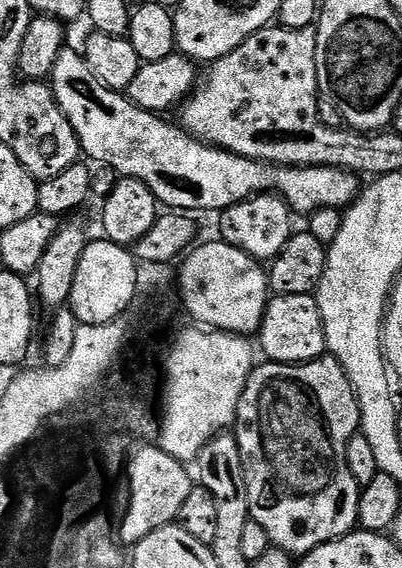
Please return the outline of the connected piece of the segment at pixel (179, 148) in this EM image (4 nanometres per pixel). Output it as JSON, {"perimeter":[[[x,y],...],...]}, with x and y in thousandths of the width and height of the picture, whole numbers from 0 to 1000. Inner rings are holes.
{"perimeter":[[[159,83],[122,148],[152,195],[197,241],[199,264],[231,282],[289,298],[299,313],[328,312],[361,322],[398,363],[418,370],[552,371],[624,347],[677,340],[701,347],[736,377],[771,379],[794,368],[861,370],[883,359],[898,338],[896,313],[858,298],[816,298],[808,290],[667,290],[662,283],[595,276],[493,248],[443,218],[423,220],[403,204],[348,192],[303,162],[264,157],[251,139],[231,132],[199,88],[194,93],[177,83]]]}

